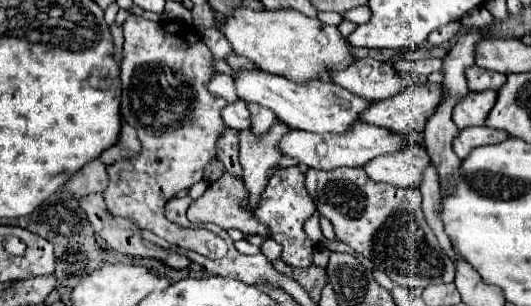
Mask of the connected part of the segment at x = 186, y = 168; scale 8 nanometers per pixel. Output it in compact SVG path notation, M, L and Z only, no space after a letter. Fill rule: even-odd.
M130 16L124 22L124 46L122 46L122 116L132 128L138 132L138 140L142 142L142 152L134 160L124 160L108 168L110 186L104 190L104 202L112 216L132 218L140 228L148 228L166 242L198 252L210 260L218 260L226 256L226 242L204 230L204 228L182 228L170 222L164 216L164 206L170 198L178 194L182 188L190 188L202 180L204 166L216 158L216 140L220 140L222 132L228 130L220 116L220 108L224 108L226 100L212 96L206 88L212 76L218 72L212 66L212 52L198 36L198 30L192 24L170 20L170 22L152 22L142 16Z

